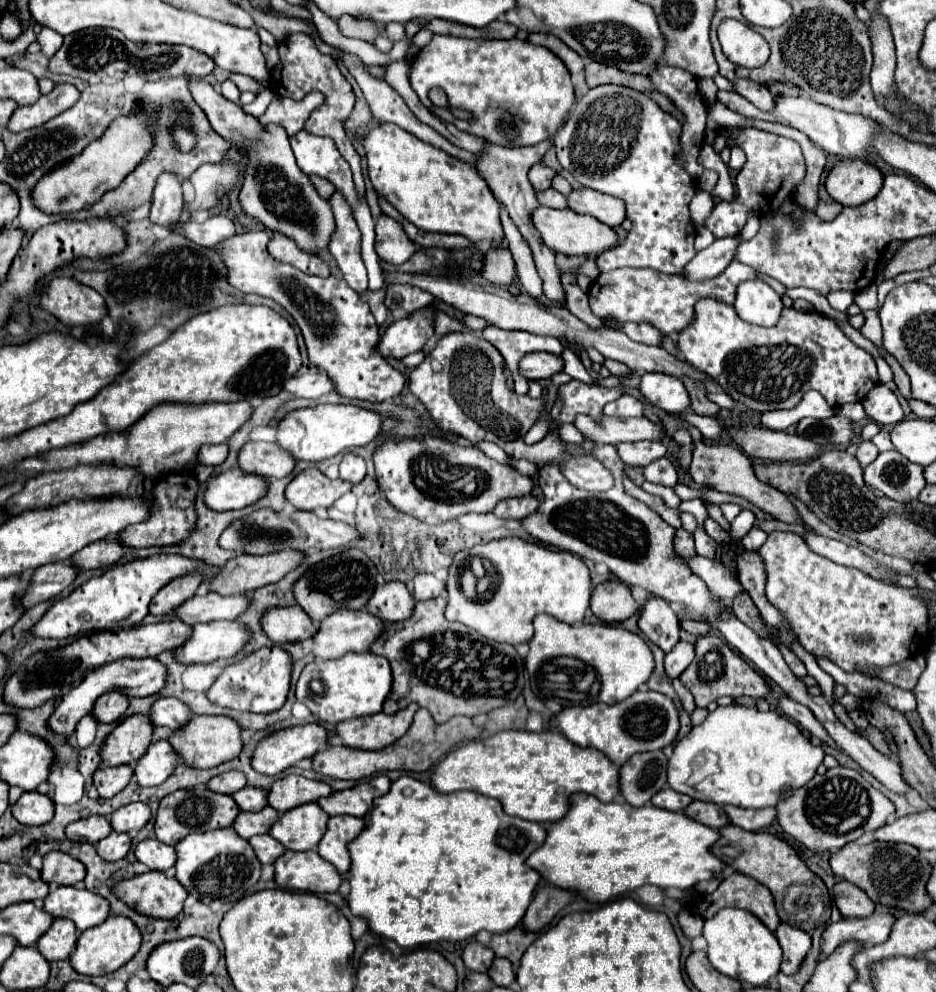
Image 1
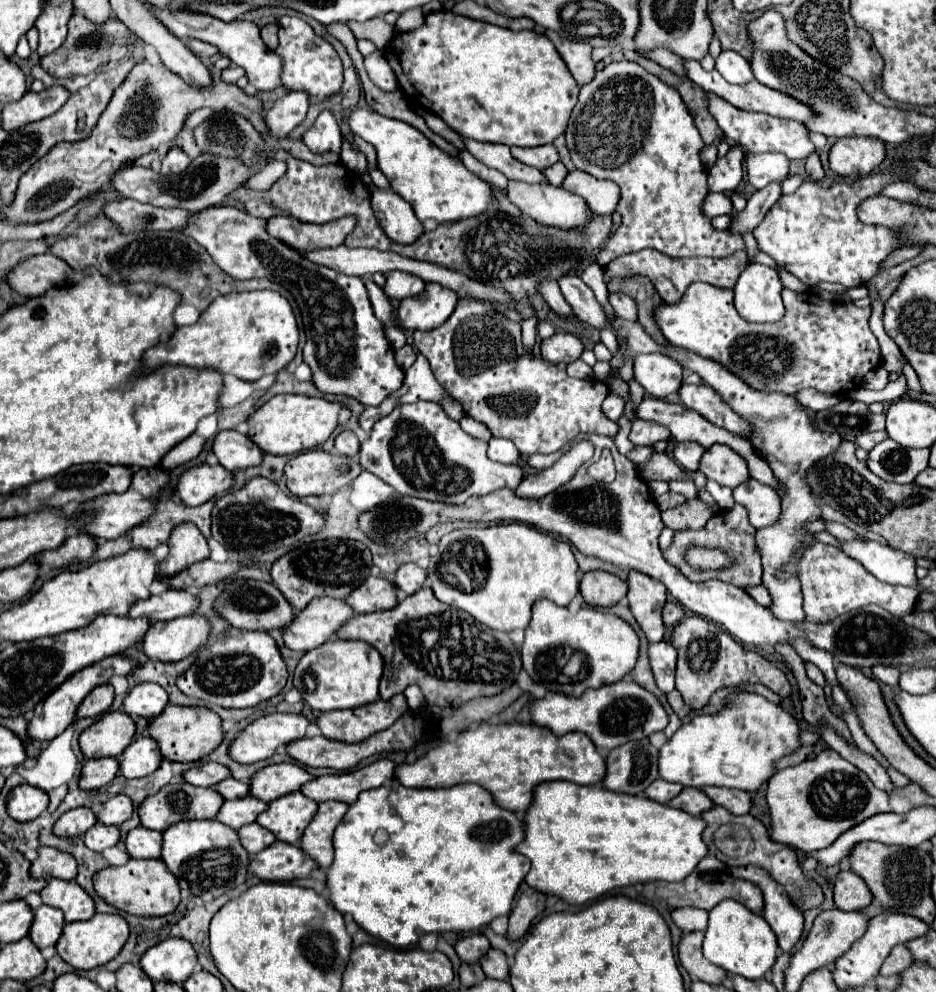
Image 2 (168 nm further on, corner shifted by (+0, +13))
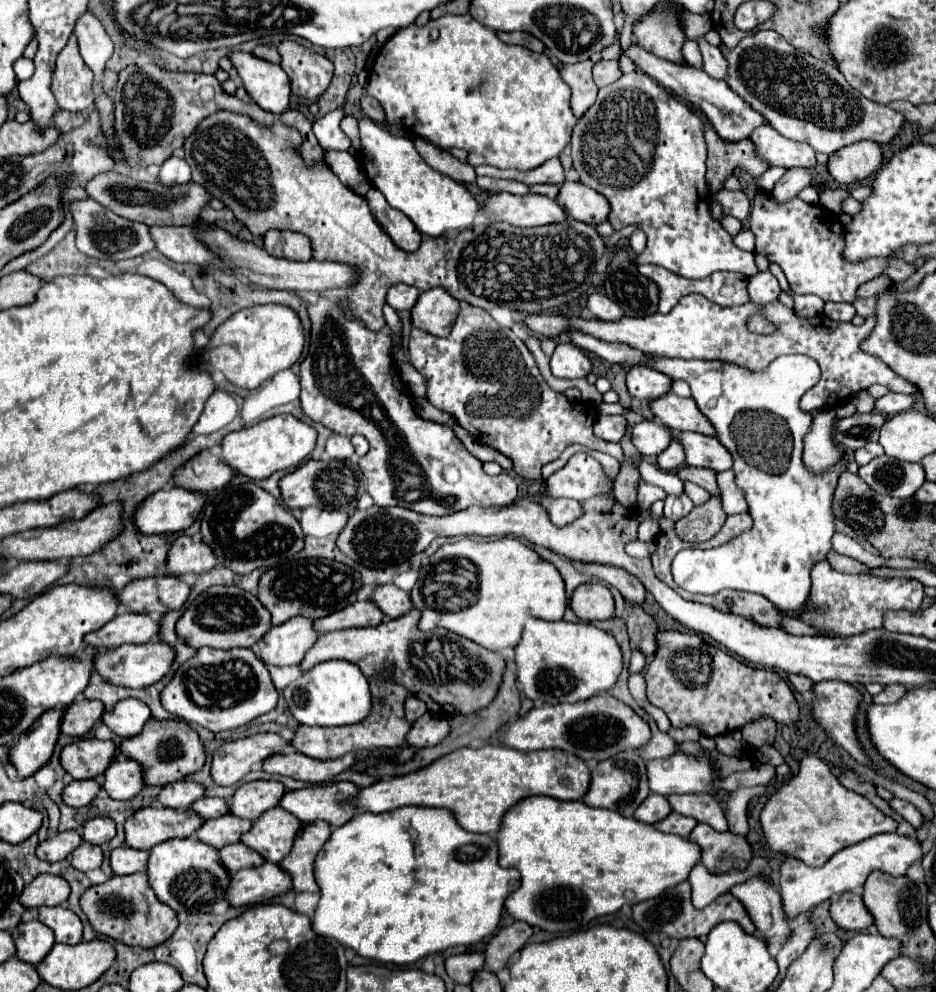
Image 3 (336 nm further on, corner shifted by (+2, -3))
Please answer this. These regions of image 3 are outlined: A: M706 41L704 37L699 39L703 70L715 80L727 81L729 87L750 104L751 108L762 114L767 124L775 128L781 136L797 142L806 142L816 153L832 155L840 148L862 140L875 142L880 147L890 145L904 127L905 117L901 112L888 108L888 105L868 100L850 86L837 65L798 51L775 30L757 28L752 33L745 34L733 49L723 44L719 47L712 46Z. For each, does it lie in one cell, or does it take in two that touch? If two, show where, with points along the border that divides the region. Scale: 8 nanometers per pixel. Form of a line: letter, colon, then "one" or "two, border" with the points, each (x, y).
A: two, border (719, 47), (728, 68), (727, 80)

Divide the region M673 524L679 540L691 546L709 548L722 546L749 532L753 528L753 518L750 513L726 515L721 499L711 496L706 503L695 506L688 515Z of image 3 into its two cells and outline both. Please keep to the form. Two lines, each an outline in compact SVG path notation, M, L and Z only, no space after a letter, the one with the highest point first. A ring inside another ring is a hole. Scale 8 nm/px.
M711 496L706 503L695 506L688 515L673 522L674 531L679 540L696 546L711 540L725 525L726 518L727 515L723 511L721 499Z
M737 513L727 515L725 525L716 533L711 540L697 544L701 548L717 547L727 544L733 538L743 535L744 532L749 532L753 528L753 518L750 513Z

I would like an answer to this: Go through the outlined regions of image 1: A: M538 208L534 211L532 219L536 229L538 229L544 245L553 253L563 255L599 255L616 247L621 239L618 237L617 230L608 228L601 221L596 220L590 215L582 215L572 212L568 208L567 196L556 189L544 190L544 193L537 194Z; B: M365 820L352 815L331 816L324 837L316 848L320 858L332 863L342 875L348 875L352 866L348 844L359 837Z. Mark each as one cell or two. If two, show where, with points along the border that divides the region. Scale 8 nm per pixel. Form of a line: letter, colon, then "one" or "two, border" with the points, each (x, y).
A: two, border (539, 205), (556, 209), (569, 208)
B: one

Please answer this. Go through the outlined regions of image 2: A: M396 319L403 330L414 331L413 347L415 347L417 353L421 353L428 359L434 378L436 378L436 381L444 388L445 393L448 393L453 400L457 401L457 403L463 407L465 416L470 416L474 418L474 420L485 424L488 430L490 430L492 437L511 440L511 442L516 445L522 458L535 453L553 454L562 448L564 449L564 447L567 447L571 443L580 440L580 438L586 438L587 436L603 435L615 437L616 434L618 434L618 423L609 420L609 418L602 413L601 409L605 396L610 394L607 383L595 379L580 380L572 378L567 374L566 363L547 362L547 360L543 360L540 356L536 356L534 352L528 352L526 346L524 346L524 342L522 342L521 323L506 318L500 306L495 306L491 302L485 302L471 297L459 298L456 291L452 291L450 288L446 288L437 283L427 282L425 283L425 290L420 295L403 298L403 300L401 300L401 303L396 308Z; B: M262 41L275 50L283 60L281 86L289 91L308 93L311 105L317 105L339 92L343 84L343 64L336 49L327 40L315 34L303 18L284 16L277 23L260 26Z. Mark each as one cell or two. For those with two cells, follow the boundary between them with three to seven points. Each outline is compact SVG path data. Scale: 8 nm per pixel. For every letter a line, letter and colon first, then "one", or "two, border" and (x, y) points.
A: two, border (459, 298), (453, 312), (442, 323), (431, 329), (416, 329), (414, 331)
B: two, border (277, 23), (276, 35), (278, 44), (275, 51)

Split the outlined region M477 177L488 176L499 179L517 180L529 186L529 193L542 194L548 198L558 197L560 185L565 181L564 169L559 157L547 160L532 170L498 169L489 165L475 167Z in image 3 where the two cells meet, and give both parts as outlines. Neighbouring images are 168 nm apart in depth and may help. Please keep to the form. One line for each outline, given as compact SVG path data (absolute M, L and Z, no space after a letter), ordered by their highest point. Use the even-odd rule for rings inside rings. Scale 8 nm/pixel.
M559 157L547 160L545 164L532 170L498 169L489 165L475 167L477 177L488 176L499 179L517 180L532 187L535 184L557 184L562 185L565 181L564 169Z
M535 184L529 187L529 193L542 194L548 198L555 199L558 197L560 186L557 184Z

